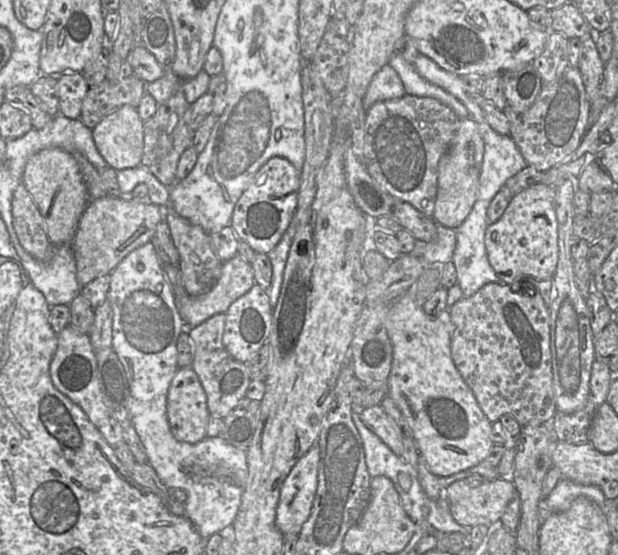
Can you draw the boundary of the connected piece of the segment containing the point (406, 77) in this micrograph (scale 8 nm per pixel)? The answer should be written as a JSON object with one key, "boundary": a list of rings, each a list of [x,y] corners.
{"boundary":[[[396,53],[391,55],[388,64],[399,75],[407,95],[435,98],[450,107],[460,120],[469,118],[468,110],[458,99],[422,78],[413,64]]]}

